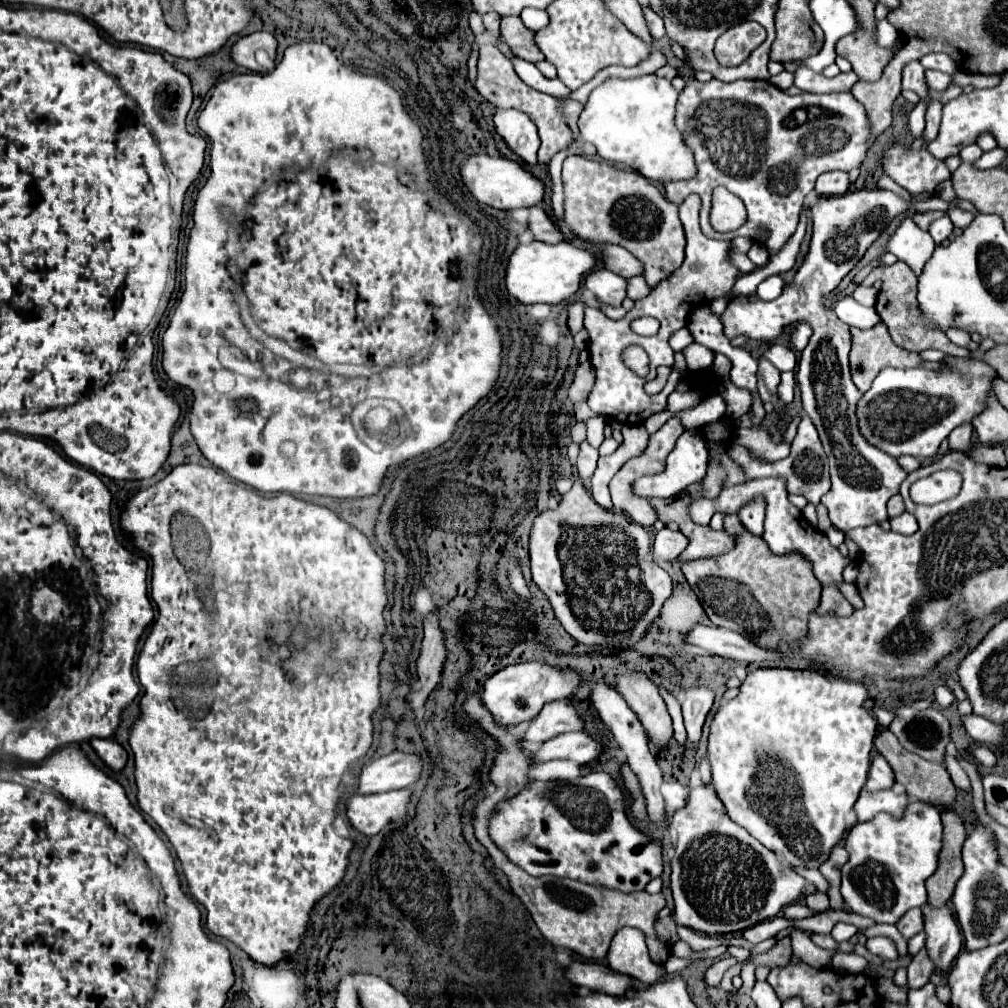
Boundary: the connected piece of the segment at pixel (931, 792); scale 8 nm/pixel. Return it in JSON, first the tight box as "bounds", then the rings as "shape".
{"bounds":[874,728,956,808],"shape":[[[884,728],[876,740],[874,740],[874,746],[876,750],[888,760],[888,764],[892,766],[894,774],[896,774],[896,782],[900,782],[904,788],[906,788],[906,794],[912,798],[912,800],[920,800],[920,802],[930,802],[930,804],[938,804],[940,808],[950,808],[950,804],[956,800],[956,788],[946,772],[946,768],[942,764],[936,764],[936,762],[930,762],[918,754],[912,754],[908,752],[906,748],[902,748],[902,744],[898,742],[898,738],[888,730]]]}

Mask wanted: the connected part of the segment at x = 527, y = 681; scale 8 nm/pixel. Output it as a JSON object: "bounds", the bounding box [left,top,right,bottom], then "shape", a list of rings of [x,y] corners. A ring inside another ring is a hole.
{"bounds":[480,662,580,726],"shape":[[[526,662],[526,664],[506,666],[506,668],[498,670],[496,674],[492,674],[484,682],[480,700],[482,700],[482,706],[492,714],[492,718],[500,726],[512,726],[512,724],[532,720],[546,702],[572,698],[572,694],[578,690],[578,686],[580,686],[580,680],[574,672],[558,670],[558,668],[552,668],[546,664],[538,664],[538,662]]]}

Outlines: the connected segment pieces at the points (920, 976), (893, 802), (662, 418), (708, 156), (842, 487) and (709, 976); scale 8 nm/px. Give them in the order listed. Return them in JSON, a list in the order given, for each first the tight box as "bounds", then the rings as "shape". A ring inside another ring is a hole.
[{"bounds":[908,948,934,988],"shape":[[[922,948],[914,958],[912,962],[908,964],[908,986],[910,988],[920,988],[928,982],[930,974],[932,974],[934,966],[930,962],[930,958],[926,956],[926,950]]]},{"bounds":[854,790,908,820],"shape":[[[862,790],[854,808],[858,820],[870,820],[878,812],[890,812],[892,816],[902,816],[902,808],[906,808],[906,802],[908,802],[906,794],[894,794],[892,790],[882,790],[882,792]]]},{"bounds":[643,411,674,435],"shape":[[[663,411],[657,414],[650,416],[643,422],[647,432],[651,435],[657,430],[659,430],[663,424],[670,418],[670,416],[674,416],[674,414],[670,414],[668,411]]]},{"bounds":[664,80,870,256],"shape":[[[688,80],[686,88],[680,92],[676,102],[676,128],[682,132],[684,144],[694,154],[694,164],[698,168],[694,178],[688,180],[668,180],[664,182],[664,196],[680,204],[688,194],[698,194],[702,198],[700,208],[700,228],[708,238],[714,240],[732,240],[736,236],[746,236],[758,240],[766,246],[768,254],[774,256],[796,232],[798,216],[804,204],[804,198],[814,190],[814,182],[820,174],[842,170],[850,172],[860,168],[868,146],[870,126],[866,120],[864,106],[850,92],[832,92],[832,94],[796,94],[790,96],[778,90],[774,84],[764,80],[736,80],[736,82],[696,82]],[[716,186],[728,188],[736,194],[748,210],[748,232],[720,234],[712,230],[708,212],[710,212],[710,192]]]},{"bounds":[720,190,912,534],"shape":[[[858,190],[836,196],[836,200],[834,196],[820,196],[811,208],[813,231],[810,250],[804,256],[804,262],[798,268],[794,280],[784,284],[782,294],[770,302],[758,298],[756,294],[734,296],[728,302],[726,312],[720,316],[728,338],[746,334],[748,338],[760,342],[774,342],[780,336],[782,326],[804,322],[812,328],[812,336],[798,362],[796,380],[802,392],[804,410],[812,418],[824,452],[830,460],[832,488],[822,496],[822,504],[828,508],[832,526],[844,534],[858,526],[870,526],[888,520],[886,502],[890,496],[898,494],[898,486],[908,474],[892,456],[886,456],[886,452],[862,440],[854,416],[856,402],[862,394],[854,388],[848,368],[850,330],[848,324],[840,322],[834,310],[824,308],[818,298],[830,294],[860,262],[864,252],[884,232],[884,228],[896,216],[908,214],[910,210],[912,202],[890,190]],[[836,234],[842,234],[844,238],[854,236],[856,242],[836,242]],[[826,356],[830,356],[830,360],[826,360]]]},{"bounds":[704,956,738,986],"shape":[[[728,956],[728,958],[718,960],[716,964],[712,964],[712,968],[706,970],[706,974],[704,974],[704,982],[706,982],[708,986],[718,986],[718,984],[722,982],[724,972],[726,972],[728,968],[732,968],[736,962],[738,962],[738,960],[736,960],[734,956]]]}]

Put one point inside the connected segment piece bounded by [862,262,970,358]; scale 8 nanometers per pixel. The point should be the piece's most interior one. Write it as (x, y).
(897, 307)

